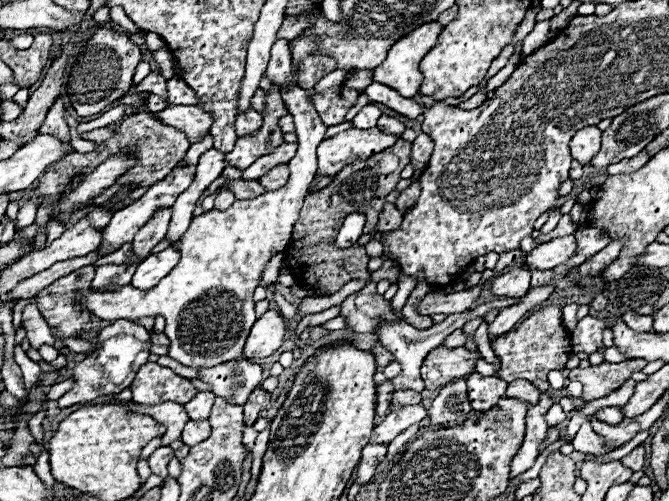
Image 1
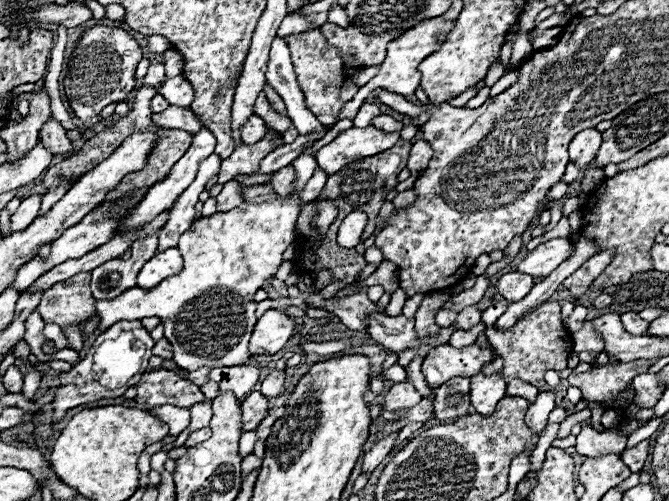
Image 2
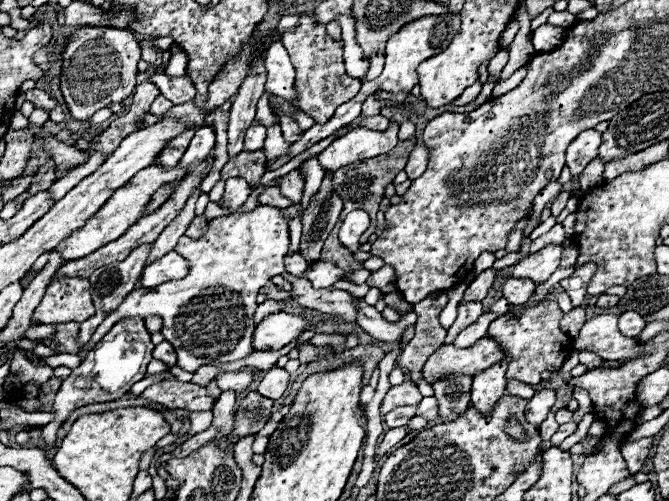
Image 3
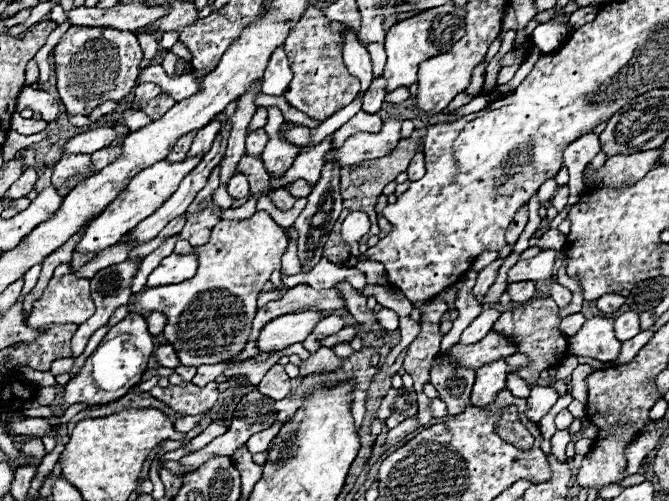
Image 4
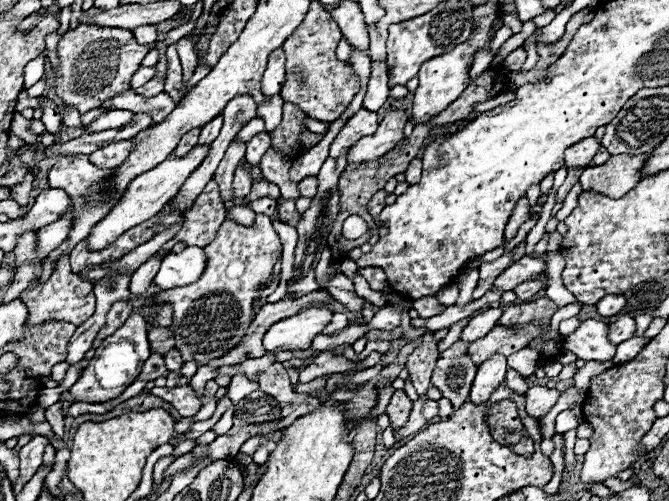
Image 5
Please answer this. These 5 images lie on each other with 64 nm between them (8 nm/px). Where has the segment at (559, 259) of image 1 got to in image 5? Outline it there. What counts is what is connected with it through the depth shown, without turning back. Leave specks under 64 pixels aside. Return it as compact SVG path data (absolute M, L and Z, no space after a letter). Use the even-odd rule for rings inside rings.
M524 256L522 260L514 262L512 266L508 266L492 284L492 290L500 290L500 292L508 292L514 290L518 284L526 282L526 280L536 280L536 278L544 278L544 262L538 258L528 258Z

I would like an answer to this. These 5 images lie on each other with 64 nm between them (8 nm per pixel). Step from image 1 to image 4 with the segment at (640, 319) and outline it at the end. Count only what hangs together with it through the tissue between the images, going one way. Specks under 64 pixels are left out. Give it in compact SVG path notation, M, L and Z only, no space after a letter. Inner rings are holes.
M626 312L614 320L614 336L624 342L640 332L640 320L636 312Z

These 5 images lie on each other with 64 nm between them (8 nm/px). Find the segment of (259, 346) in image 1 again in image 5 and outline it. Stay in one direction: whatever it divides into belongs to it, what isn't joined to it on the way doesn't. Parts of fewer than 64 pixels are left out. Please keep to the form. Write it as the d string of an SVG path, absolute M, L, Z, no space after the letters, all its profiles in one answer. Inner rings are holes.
M316 306L272 324L272 328L264 336L266 352L306 350L312 340L330 324L332 314L334 310L330 306Z

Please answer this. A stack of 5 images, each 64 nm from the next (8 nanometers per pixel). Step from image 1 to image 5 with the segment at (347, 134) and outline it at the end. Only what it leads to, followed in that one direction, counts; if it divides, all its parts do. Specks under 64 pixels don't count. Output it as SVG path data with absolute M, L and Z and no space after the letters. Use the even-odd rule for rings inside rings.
M390 108L386 110L386 116L382 118L378 130L372 136L360 138L348 152L348 162L366 162L366 160L376 160L378 156L384 156L398 144L404 134L404 124L408 122L406 112Z

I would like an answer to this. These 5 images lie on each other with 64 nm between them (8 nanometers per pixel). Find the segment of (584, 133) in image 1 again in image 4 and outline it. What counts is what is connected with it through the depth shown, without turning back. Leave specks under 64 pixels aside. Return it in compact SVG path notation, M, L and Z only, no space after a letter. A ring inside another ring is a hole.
M594 132L578 138L574 144L570 144L564 150L564 166L570 170L570 182L568 182L570 196L568 196L566 208L578 204L582 192L586 190L584 180L582 180L582 172L598 152L600 152L600 142Z

